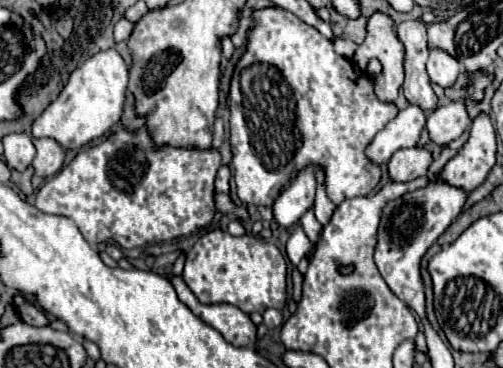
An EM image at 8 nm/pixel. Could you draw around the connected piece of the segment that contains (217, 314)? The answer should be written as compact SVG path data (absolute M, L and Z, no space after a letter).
M167 274L169 282L173 284L177 296L181 302L185 302L195 316L199 316L203 322L213 326L217 332L223 334L223 338L233 346L249 346L253 348L257 342L257 330L251 318L231 304L201 304L193 292L185 286L181 276Z

